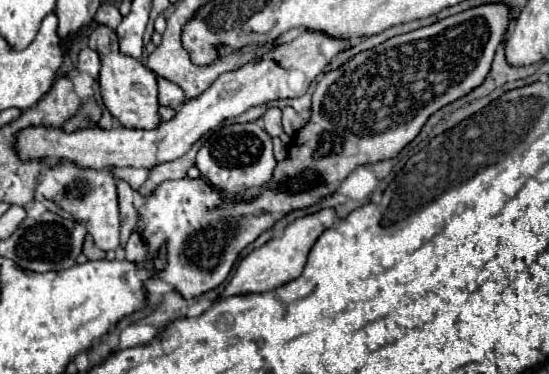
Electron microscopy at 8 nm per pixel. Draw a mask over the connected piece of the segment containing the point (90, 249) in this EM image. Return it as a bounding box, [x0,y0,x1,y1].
[84,235,106,259]

